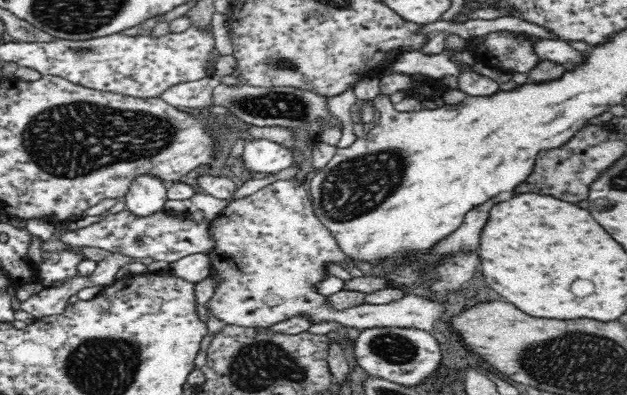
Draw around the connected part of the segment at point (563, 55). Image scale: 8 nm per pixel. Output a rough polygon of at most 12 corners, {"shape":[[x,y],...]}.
{"shape":[[527,34],[541,60],[575,65],[584,58],[571,44]]}

